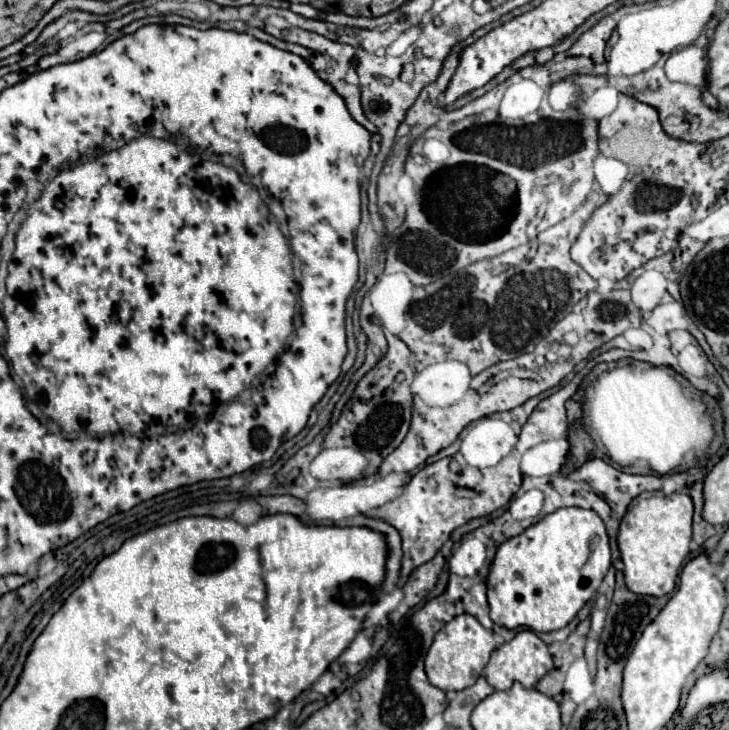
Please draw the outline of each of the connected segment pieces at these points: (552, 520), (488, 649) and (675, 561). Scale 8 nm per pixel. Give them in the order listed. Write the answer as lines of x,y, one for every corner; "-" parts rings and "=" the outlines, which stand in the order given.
559,508
497,548
487,576
491,620
509,630
565,628
593,598
609,566
611,550
603,520
585,508
=
459,614
451,622
447,622
435,636
427,656
425,656
425,672
433,686
441,688
443,692
449,690
463,690
477,682
491,652
497,648
497,640
491,630
485,630
475,616
=
641,492
627,508
627,516
623,516
617,546
621,552
621,560
625,564
625,584
635,594
649,596
665,596
675,590
677,576
681,572
683,560
689,554
691,544
691,518
693,518
693,502
687,494
663,494
657,492

